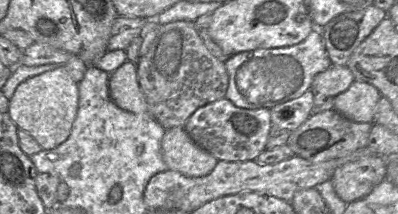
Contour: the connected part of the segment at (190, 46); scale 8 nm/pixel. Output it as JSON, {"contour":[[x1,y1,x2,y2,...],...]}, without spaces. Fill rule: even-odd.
{"contour":[[193,21,160,25,147,52,137,63,137,74,149,114,165,130,183,128,199,107,224,98,228,87,225,64,209,52]]}

